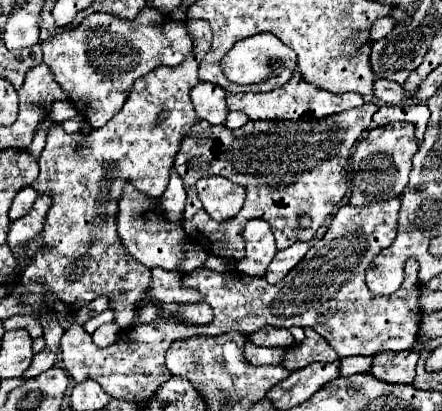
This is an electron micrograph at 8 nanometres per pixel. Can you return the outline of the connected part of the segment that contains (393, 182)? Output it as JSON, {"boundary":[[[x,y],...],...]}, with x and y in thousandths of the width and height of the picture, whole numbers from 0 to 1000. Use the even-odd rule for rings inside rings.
{"boundary":[[[887,297],[878,307],[837,316],[828,336],[810,345],[805,370],[796,375],[796,501],[828,501],[842,491],[910,477],[923,448],[923,423],[932,414],[932,380],[948,360],[937,321],[932,299]]]}

